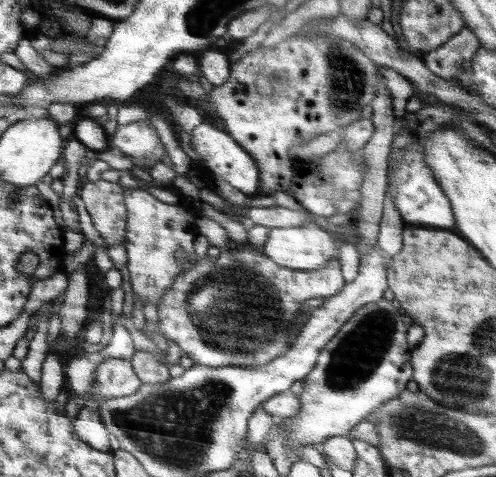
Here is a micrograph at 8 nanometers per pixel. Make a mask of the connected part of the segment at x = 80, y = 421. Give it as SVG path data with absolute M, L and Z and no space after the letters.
M82 407L76 415L74 428L80 439L83 439L88 446L95 447L96 450L110 450L108 434L100 414L94 412L89 407Z

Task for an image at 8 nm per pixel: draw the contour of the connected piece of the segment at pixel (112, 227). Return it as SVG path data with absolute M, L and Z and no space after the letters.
M98 180L81 185L78 190L94 228L108 246L126 244L127 206L124 206L123 187L114 182Z

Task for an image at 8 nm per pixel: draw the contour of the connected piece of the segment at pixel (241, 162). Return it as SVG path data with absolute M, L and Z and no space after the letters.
M201 124L195 126L192 130L192 139L190 146L204 162L200 164L200 170L206 170L210 180L222 178L228 182L229 185L234 186L240 192L248 195L248 192L256 192L258 190L258 168L256 162L252 160L250 153L244 150L243 146L236 144L236 139L226 132L218 132L218 128L210 126L210 124Z

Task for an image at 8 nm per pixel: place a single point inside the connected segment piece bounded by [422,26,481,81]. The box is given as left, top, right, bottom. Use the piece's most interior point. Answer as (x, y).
(444, 62)

